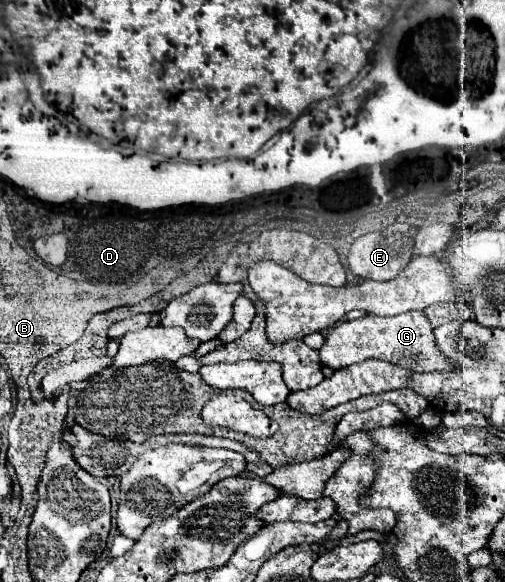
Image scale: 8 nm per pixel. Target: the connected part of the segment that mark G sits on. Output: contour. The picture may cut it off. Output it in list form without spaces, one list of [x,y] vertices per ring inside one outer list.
[[[408,311],[394,317],[366,315],[352,321],[340,321],[332,329],[328,329],[324,345],[320,347],[320,363],[334,371],[372,357],[392,361],[398,365],[402,365],[402,361],[408,361],[408,357],[412,359],[426,357],[422,361],[422,371],[436,371],[438,367],[440,369],[450,367],[436,349],[436,343],[432,337],[432,325],[424,315],[424,311]]]

